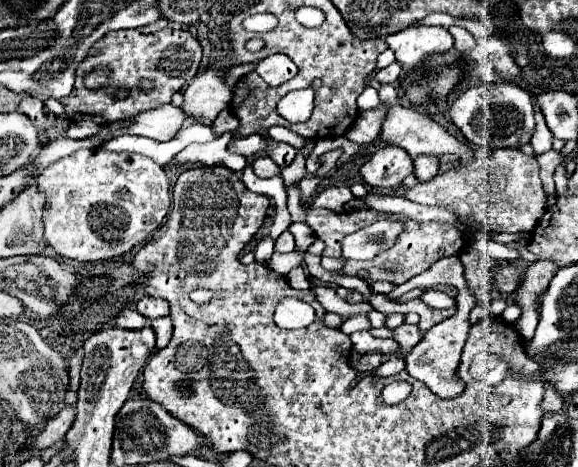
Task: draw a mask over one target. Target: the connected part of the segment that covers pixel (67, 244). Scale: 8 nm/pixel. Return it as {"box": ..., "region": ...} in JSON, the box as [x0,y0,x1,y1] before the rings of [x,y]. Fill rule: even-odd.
{"box":[39,149,171,261],"region":[[[81,149],[51,163],[39,177],[39,191],[47,195],[49,209],[43,215],[47,243],[67,259],[75,261],[113,261],[127,255],[133,247],[145,245],[171,209],[169,181],[161,165],[145,155],[113,153],[105,149]]]}

